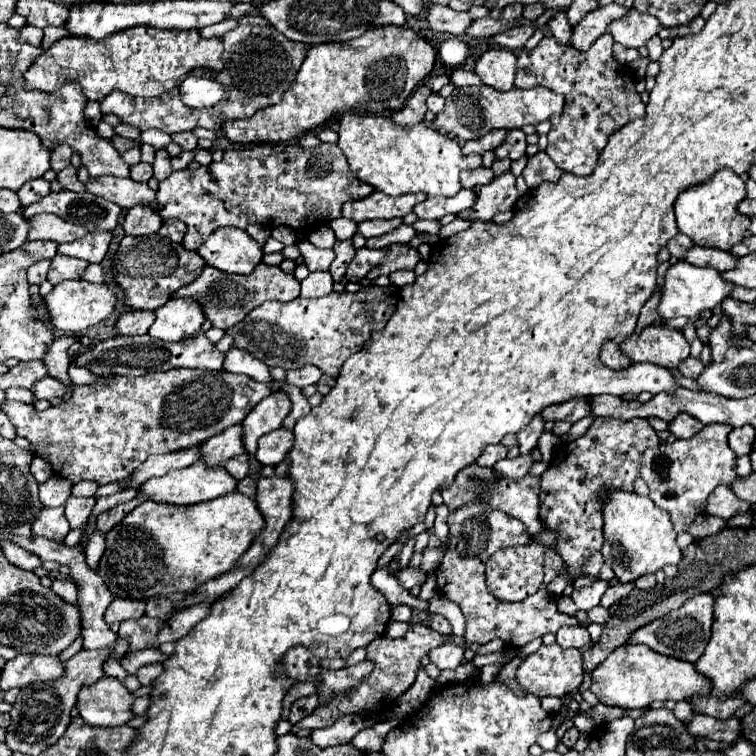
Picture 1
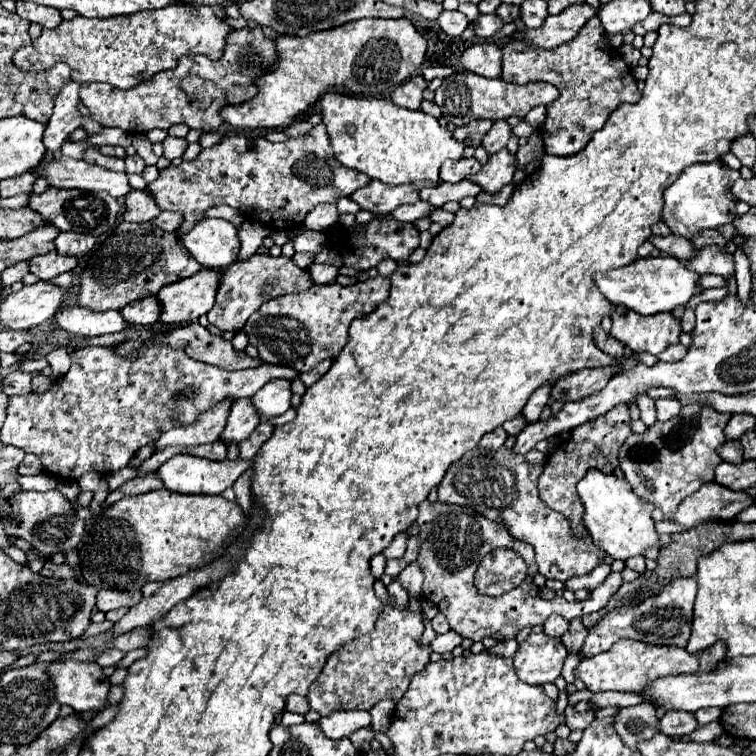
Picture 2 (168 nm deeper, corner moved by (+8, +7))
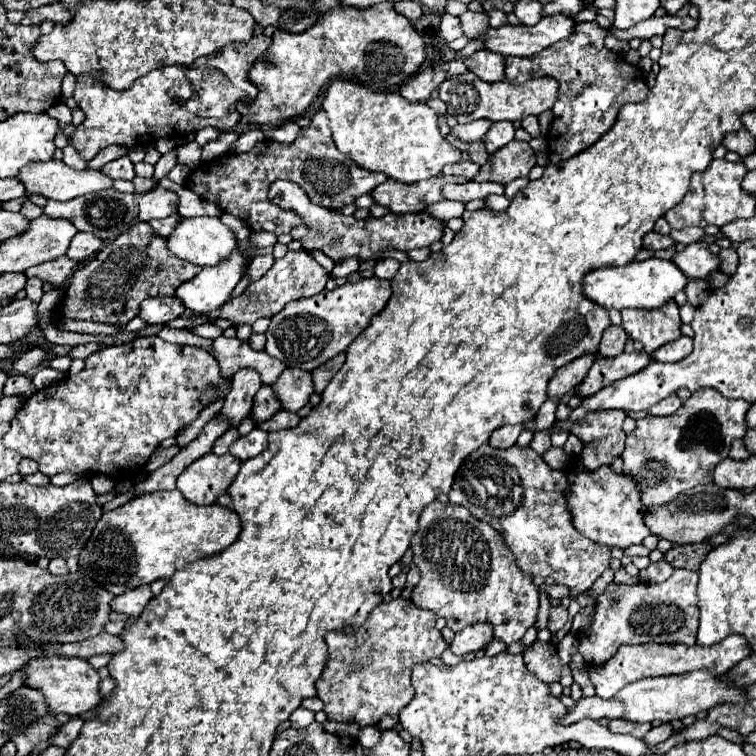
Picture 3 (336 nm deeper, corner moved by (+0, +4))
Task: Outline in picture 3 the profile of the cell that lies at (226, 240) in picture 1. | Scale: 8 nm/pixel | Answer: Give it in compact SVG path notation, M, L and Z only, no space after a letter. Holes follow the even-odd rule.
M182 218L168 248L192 264L218 266L236 250L236 234L220 218Z

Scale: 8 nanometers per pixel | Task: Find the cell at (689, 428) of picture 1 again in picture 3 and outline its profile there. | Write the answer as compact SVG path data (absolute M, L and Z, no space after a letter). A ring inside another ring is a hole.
M672 394L672 396L660 400L658 404L654 404L654 406L648 410L648 414L652 414L652 416L670 416L670 414L674 414L680 406L682 406L682 400L680 400L676 394Z

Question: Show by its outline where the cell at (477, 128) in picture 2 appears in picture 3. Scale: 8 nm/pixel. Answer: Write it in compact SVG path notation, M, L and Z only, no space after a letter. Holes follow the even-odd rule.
M476 120L472 124L464 124L464 126L454 126L452 128L452 136L460 142L482 142L486 132L490 130L492 122L490 120Z

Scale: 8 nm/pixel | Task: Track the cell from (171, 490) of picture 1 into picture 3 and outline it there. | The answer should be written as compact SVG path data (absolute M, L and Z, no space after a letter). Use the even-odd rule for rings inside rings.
M206 454L184 468L178 476L178 490L194 504L214 504L220 496L228 494L240 466L242 462L232 454Z

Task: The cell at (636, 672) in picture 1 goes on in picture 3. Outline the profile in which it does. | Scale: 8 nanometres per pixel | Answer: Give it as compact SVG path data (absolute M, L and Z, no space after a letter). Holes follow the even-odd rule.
M728 636L714 646L684 646L684 644L644 644L644 646L622 646L612 660L604 662L600 668L590 668L590 680L600 698L612 698L620 688L630 682L648 676L668 676L668 674L684 674L698 668L708 668L716 674L730 672L740 660L750 656L748 644L742 636Z

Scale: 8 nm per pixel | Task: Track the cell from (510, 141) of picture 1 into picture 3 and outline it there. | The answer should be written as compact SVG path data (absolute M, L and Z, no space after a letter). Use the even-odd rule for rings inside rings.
M496 122L496 124L492 124L488 136L484 138L484 144L486 144L488 154L494 154L494 152L504 148L512 140L514 140L514 126L512 126L512 122Z

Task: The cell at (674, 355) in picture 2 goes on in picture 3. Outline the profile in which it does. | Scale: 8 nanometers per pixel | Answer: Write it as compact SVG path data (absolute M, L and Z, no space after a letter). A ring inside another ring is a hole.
M682 336L680 340L674 340L672 344L662 346L660 350L654 352L654 358L658 362L680 362L682 358L686 358L692 352L692 338Z

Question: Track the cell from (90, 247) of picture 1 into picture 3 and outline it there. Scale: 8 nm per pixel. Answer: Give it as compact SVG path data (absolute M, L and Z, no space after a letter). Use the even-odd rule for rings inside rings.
M76 234L70 242L68 248L68 258L76 260L76 262L84 262L88 258L92 258L98 250L102 248L102 240L94 234Z

